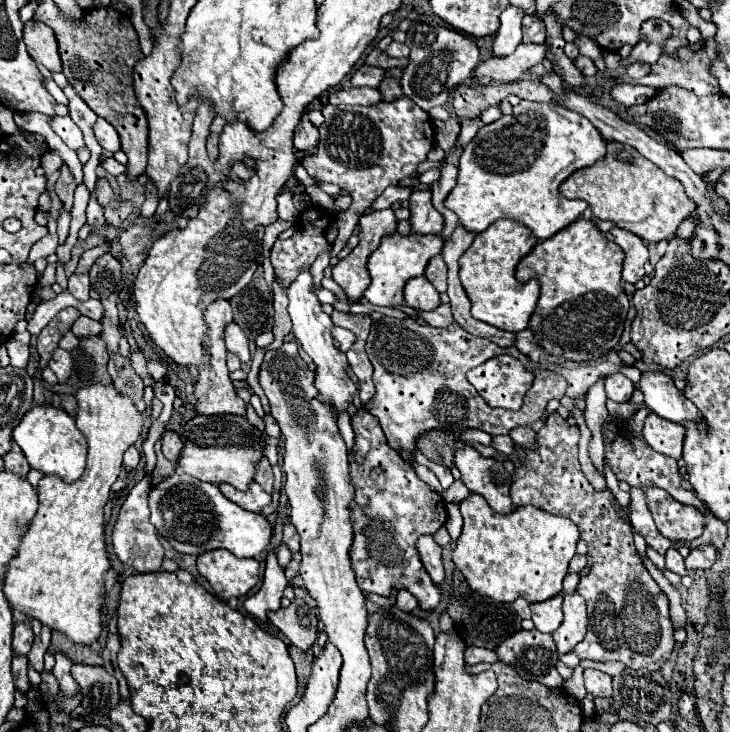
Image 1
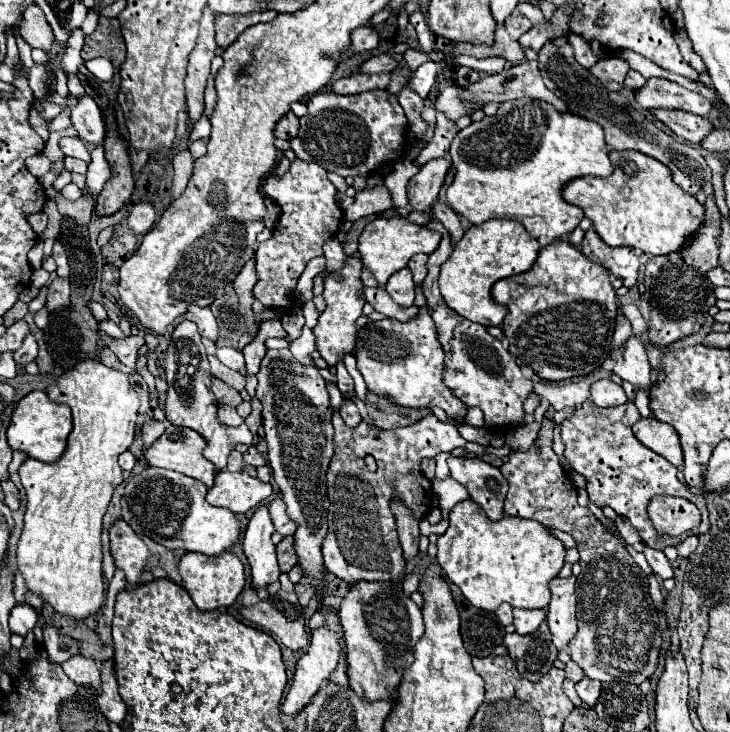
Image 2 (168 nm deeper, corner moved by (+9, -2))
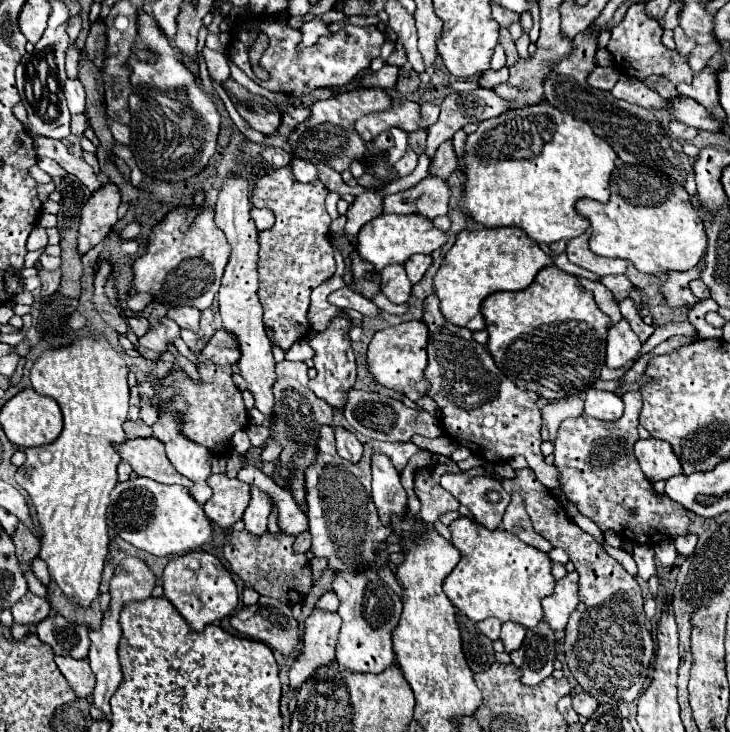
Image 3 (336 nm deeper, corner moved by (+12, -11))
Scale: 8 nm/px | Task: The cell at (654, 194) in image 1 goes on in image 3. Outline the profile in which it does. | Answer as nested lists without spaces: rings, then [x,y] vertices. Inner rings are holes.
[[[618,164],[612,174],[610,184],[612,196],[608,204],[600,204],[590,198],[582,198],[576,204],[576,210],[590,222],[592,236],[590,236],[590,250],[598,256],[608,258],[622,258],[634,264],[638,272],[644,274],[664,274],[664,272],[684,272],[694,268],[706,256],[706,232],[700,218],[698,208],[694,208],[686,188],[670,178],[664,172],[656,172],[648,166],[632,166],[632,164]]]

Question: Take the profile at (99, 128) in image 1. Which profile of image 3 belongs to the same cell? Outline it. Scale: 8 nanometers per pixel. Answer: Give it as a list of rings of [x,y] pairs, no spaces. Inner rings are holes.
[[[66,78],[62,90],[64,90],[64,96],[68,100],[68,108],[70,108],[72,114],[86,112],[86,94],[84,94],[84,88],[82,88],[80,80]]]

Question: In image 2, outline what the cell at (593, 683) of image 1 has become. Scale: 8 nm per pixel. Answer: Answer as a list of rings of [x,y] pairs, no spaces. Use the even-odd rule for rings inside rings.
[[[581,679],[577,685],[577,695],[583,699],[583,703],[589,703],[589,705],[595,705],[597,699],[599,699],[599,691],[601,691],[601,683],[599,681],[593,681],[593,679]]]

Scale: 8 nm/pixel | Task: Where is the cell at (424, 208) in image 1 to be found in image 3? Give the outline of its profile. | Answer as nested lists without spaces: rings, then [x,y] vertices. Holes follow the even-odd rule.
[[[446,140],[444,144],[440,144],[440,148],[436,150],[436,158],[432,162],[432,172],[436,172],[436,176],[448,178],[458,166],[458,156],[450,144],[450,140]]]

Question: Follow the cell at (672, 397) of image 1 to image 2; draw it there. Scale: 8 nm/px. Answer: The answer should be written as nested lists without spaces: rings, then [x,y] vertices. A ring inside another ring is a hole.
[[[629,337],[623,349],[613,351],[613,359],[615,359],[615,367],[613,367],[615,375],[619,375],[623,381],[629,381],[639,391],[651,393],[653,387],[651,367],[647,361],[645,345],[639,339]]]

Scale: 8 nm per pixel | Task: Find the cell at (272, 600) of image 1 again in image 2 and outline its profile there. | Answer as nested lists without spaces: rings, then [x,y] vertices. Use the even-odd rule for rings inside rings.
[[[261,505],[251,517],[245,535],[243,535],[243,551],[251,565],[253,587],[267,589],[271,583],[279,581],[279,565],[275,555],[275,545],[271,543],[273,521],[265,505]]]

